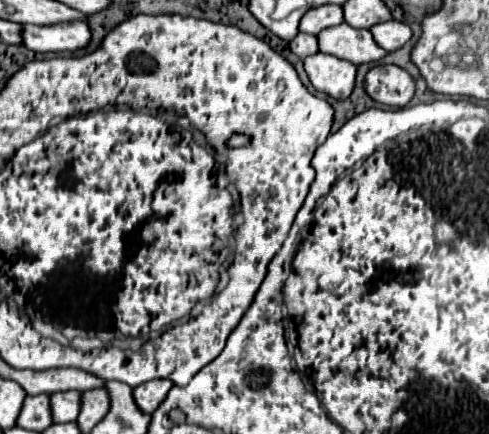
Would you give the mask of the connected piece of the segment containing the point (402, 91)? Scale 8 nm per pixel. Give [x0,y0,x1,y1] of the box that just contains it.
[366,66,416,108]

